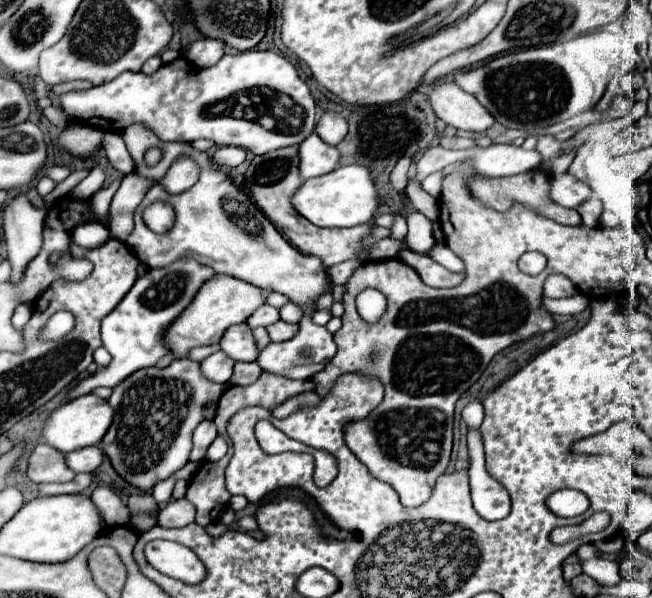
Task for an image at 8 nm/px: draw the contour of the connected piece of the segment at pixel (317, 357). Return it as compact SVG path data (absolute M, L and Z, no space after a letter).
M315 306L311 312L307 312L299 326L299 334L287 342L281 342L281 344L269 344L265 350L261 350L259 358L257 358L257 364L263 372L273 372L277 376L285 376L285 378L293 378L293 380L307 380L307 378L313 378L317 372L321 372L321 368L325 368L325 364L335 356L337 348L335 348L335 342L333 342L333 334L325 328L325 326L317 326L313 324L311 316L315 312Z

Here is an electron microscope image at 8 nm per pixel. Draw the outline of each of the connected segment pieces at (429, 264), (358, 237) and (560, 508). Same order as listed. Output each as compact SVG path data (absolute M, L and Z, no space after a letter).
M409 248L399 252L399 260L413 266L419 272L419 276L425 280L425 284L435 288L449 288L449 286L461 284L461 280L465 278L465 272L451 272L441 264L437 264L435 260L431 260L427 254L419 254Z
M285 146L273 152L267 152L263 156L255 156L251 166L245 172L245 184L251 190L253 202L273 220L277 230L301 252L317 256L325 266L333 266L339 262L345 262L349 258L357 258L361 250L361 242L369 238L375 224L361 224L353 228L319 228L311 224L307 218L303 218L291 204L291 196L301 188L303 178L299 174L299 154L297 146Z
M557 490L549 496L547 506L557 516L571 518L571 516L583 514L589 508L589 500L583 492L577 492L577 490Z

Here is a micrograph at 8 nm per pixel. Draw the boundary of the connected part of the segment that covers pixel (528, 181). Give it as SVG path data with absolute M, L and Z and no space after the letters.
M541 170L525 172L525 174L517 174L517 176L505 176L505 178L475 180L475 182L471 182L471 192L473 192L473 196L481 198L481 202L489 204L497 212L503 212L505 206L511 206L517 200L517 202L541 212L543 216L549 216L549 218L557 220L559 224L567 224L567 226L579 226L581 224L581 216L579 216L577 210L561 208L559 204L553 204L553 200L549 200L549 178Z

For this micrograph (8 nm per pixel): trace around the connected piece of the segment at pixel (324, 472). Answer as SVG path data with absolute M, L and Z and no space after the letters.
M313 450L313 458L315 458L315 484L327 486L337 476L337 460L333 454L329 456L323 450Z

